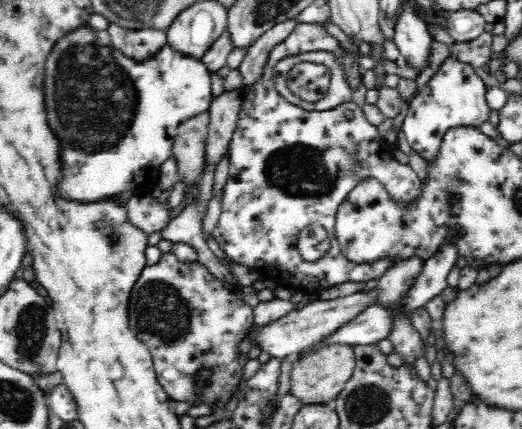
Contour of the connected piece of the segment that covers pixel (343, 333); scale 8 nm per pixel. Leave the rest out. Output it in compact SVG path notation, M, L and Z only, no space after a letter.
M370 304L364 308L354 319L349 320L339 330L323 338L323 340L308 351L293 356L293 365L306 358L309 354L314 354L326 346L332 344L344 345L374 345L376 342L389 336L393 320L393 314L388 309L380 305Z

